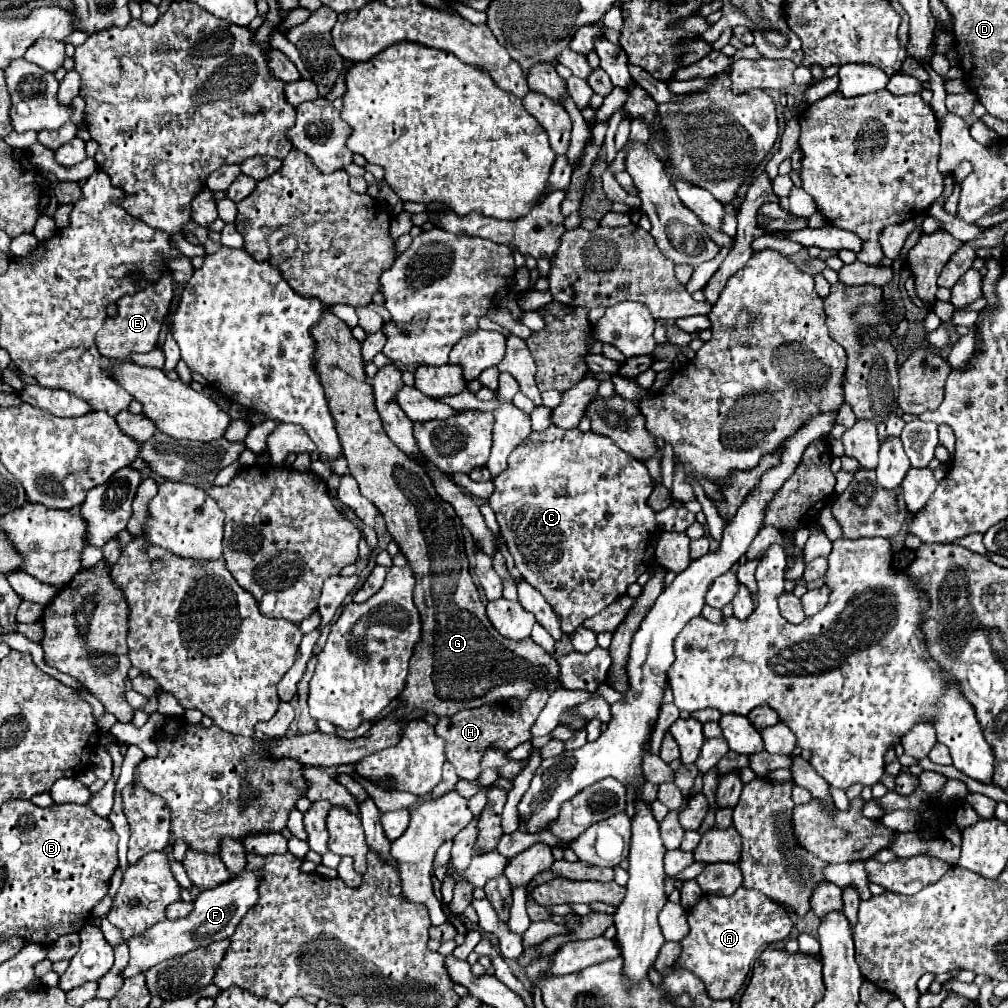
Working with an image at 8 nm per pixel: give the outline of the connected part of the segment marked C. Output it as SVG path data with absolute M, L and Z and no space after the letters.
M549 426L545 432L531 432L509 456L509 466L497 474L493 478L493 494L489 496L489 504L491 508L495 510L497 514L497 522L501 524L501 532L503 532L503 540L511 552L511 556L515 558L515 566L517 570L521 572L521 576L533 586L537 588L545 600L549 604L553 604L553 608L557 610L557 614L561 616L561 630L565 634L573 634L581 624L583 620L595 616L597 612L601 612L605 606L613 604L615 600L619 600L621 596L625 596L625 590L631 582L635 582L643 572L647 572L651 568L651 562L653 562L653 540L657 538L659 534L659 524L655 520L655 512L653 508L647 504L647 498L649 494L653 492L653 480L649 476L649 470L647 466L629 456L627 452L623 452L621 448L617 448L617 444L613 444L613 440L609 436L601 436L601 434L595 434L595 432L581 432L579 428L571 428L571 430L563 430L559 426Z

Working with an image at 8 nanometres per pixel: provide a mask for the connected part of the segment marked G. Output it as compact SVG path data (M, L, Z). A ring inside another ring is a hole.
M325 312L321 324L313 330L313 338L319 342L319 376L327 392L329 410L337 422L349 472L357 480L361 494L379 508L389 534L407 558L415 576L415 606L421 616L421 640L411 656L405 688L397 696L397 710L377 720L365 736L355 740L311 732L295 738L281 738L277 744L269 746L273 758L297 756L305 766L339 766L357 764L369 754L395 746L401 740L403 728L409 724L403 716L415 710L425 710L427 714L443 718L507 698L525 700L535 688L549 688L553 682L559 686L559 662L531 638L509 640L489 622L477 586L469 574L463 548L463 524L455 510L437 496L425 470L385 434L375 410L373 388L363 370L361 342L353 338L351 328Z

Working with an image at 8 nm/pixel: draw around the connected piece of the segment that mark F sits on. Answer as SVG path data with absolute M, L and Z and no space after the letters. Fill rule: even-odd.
M261 870L255 872L243 872L241 876L213 888L213 890L203 890L193 906L195 910L187 916L187 918L179 918L179 920L163 920L161 924L155 924L153 928L149 928L149 932L145 932L145 936L135 936L135 940L129 940L129 964L123 970L123 976L135 976L141 972L147 972L151 966L173 958L173 956L181 956L187 954L191 950L197 950L199 946L209 946L215 940L223 940L229 938L237 924L241 922L241 918L257 904L259 900L259 884L261 884Z

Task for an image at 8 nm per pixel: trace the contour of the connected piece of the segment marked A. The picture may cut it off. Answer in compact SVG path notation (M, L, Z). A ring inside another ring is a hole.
M743 886L733 896L713 896L713 894L703 896L687 912L687 922L691 926L691 932L681 940L683 952L679 958L679 966L693 972L695 976L699 976L707 988L709 998L713 998L713 1000L733 998L737 994L737 990L741 988L741 984L745 982L751 962L755 958L759 958L759 954L765 948L769 948L771 944L785 940L793 928L793 922L789 920L789 912L785 906L777 904L775 900L767 898L765 894L761 894L757 890L747 890Z

